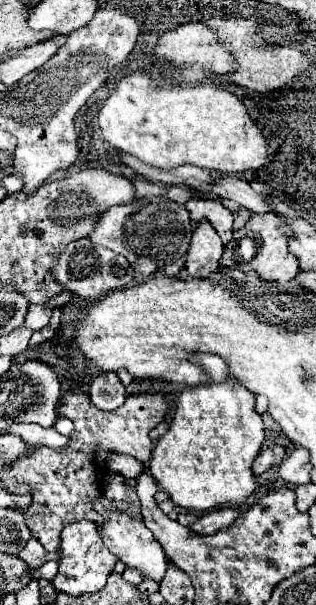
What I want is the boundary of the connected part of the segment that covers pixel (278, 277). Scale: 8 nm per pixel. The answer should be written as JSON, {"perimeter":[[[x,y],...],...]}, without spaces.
{"perimeter":[[[272,212],[254,214],[248,220],[248,224],[238,230],[238,232],[244,232],[244,236],[234,232],[232,240],[224,246],[224,254],[220,258],[220,266],[222,268],[240,268],[246,274],[256,272],[262,280],[268,280],[268,282],[286,284],[288,280],[292,280],[296,276],[296,272],[300,272],[300,268],[298,268],[298,260],[288,252],[288,240],[280,232],[278,224],[282,224],[282,222]]]}

